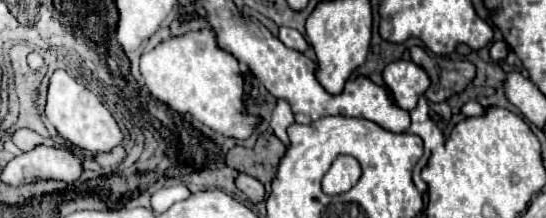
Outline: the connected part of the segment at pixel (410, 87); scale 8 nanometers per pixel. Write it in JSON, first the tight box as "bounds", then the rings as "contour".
{"bounds":[383,61,429,111],"contour":[[[393,61],[383,69],[383,81],[391,89],[397,107],[413,111],[417,99],[427,91],[429,77],[413,61]]]}

